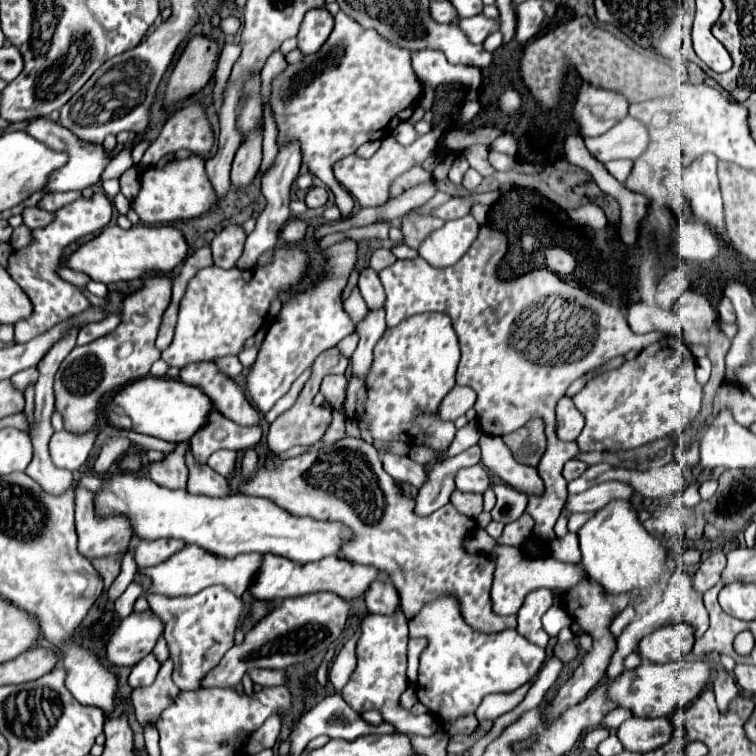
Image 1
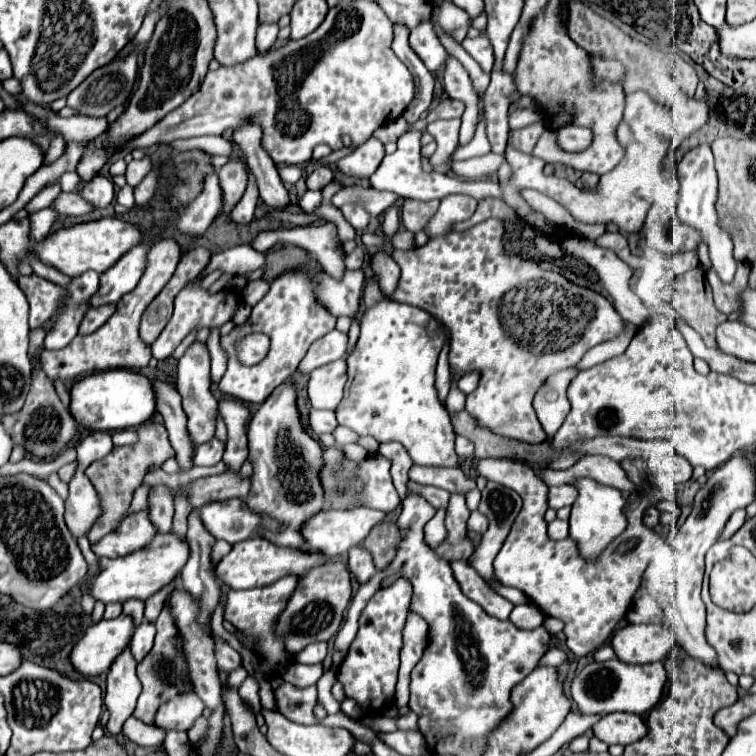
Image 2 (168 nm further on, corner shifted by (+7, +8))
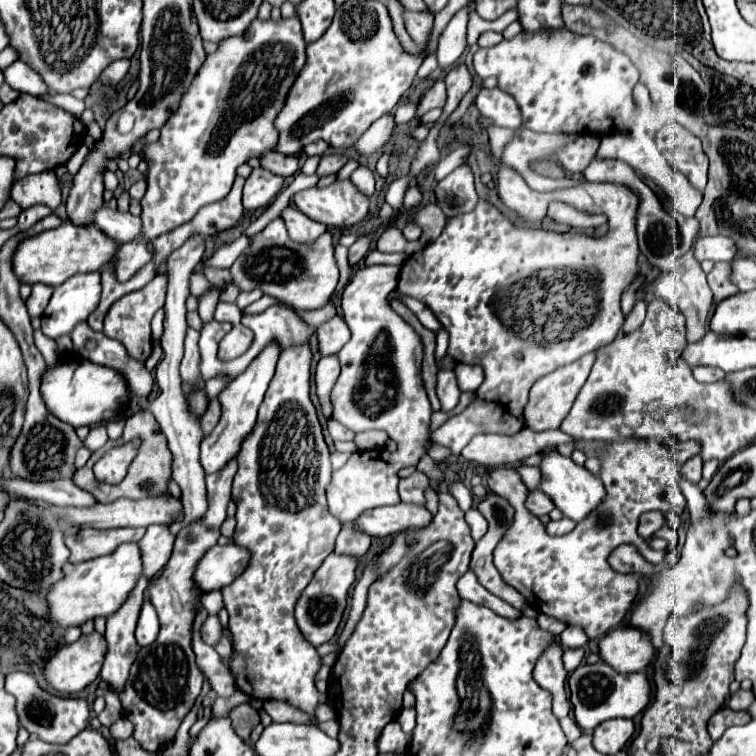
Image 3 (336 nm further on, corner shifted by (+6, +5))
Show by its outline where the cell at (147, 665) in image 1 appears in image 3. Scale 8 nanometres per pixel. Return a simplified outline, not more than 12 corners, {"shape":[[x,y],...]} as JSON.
{"shape":[[144,600],[138,626],[138,644],[148,646],[158,636],[156,610]]}

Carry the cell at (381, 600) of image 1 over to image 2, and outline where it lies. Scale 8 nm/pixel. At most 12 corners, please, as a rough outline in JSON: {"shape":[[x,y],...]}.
{"shape":[[361,545],[349,549],[349,571],[359,583],[377,573]]}

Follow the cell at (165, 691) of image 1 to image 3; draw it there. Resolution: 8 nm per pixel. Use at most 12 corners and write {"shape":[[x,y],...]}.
{"shape":[[238,464],[206,476],[148,598],[160,634],[122,692],[132,738],[174,740],[202,690],[192,652],[198,558],[220,538]]}

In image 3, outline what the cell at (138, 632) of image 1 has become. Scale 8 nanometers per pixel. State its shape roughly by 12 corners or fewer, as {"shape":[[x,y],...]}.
{"shape":[[98,632],[58,648],[44,678],[74,694],[100,676],[106,640]]}

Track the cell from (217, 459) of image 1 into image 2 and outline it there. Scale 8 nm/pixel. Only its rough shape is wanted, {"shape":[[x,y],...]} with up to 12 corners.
{"shape":[[211,439],[197,447],[197,465],[215,465],[223,459],[225,445]]}

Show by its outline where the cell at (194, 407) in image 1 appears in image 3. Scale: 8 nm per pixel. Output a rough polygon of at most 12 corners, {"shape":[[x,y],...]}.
{"shape":[[86,358],[44,370],[48,412],[78,428],[116,418],[128,386]]}

